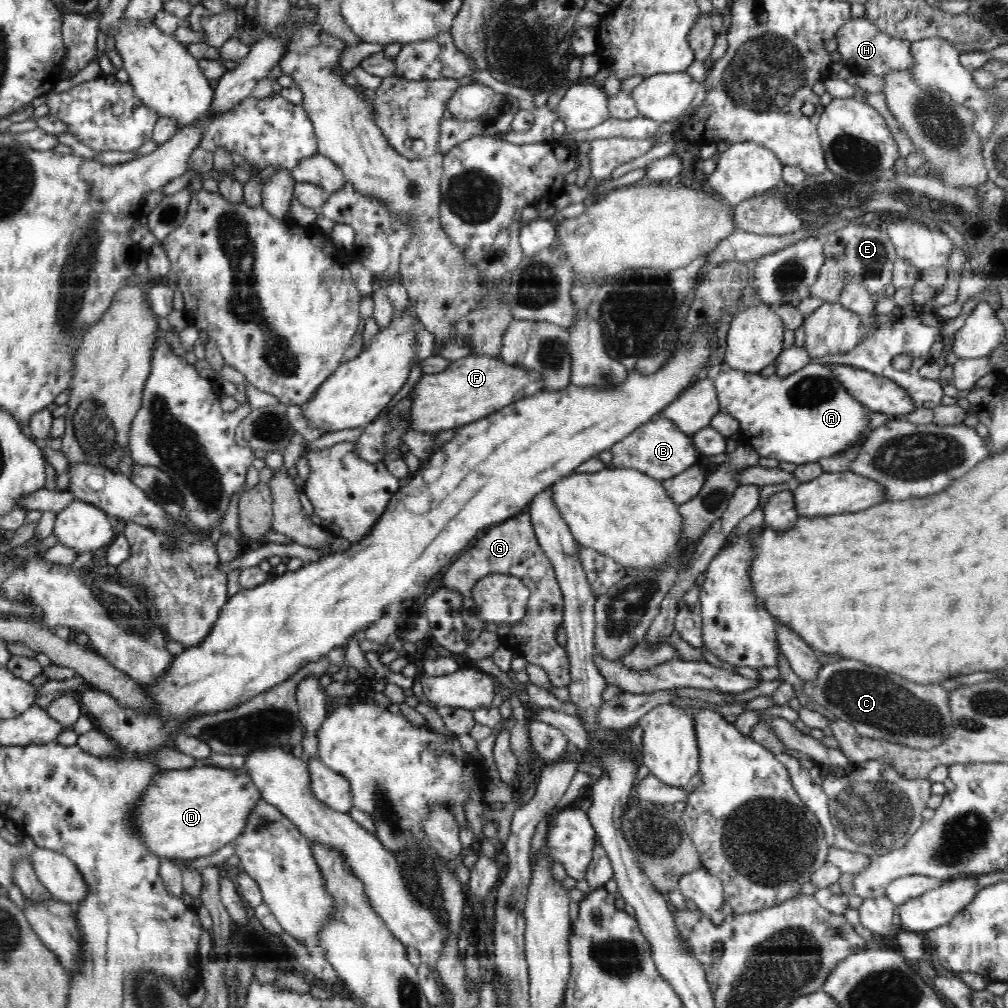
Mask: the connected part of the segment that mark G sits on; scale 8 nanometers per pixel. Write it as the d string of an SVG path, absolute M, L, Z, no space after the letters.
M528 511L517 513L509 519L503 520L501 523L492 525L480 532L478 536L470 542L469 546L456 556L447 567L446 573L442 576L442 584L444 584L444 586L462 593L462 614L464 615L468 627L471 629L474 628L473 631L470 632L469 639L467 640L469 644L473 644L482 633L478 610L475 607L474 599L472 599L474 584L481 578L484 578L484 576L496 574L496 572L516 576L530 589L526 616L524 616L523 620L520 620L520 622L517 622L512 626L509 642L510 650L524 657L528 664L542 667L546 671L546 674L548 674L548 679L550 679L551 684L554 687L569 687L571 676L569 673L570 662L568 652L565 648L560 646L556 640L557 630L560 626L563 626L563 610L565 605L563 594L559 587L559 582L555 577L555 570L553 569L549 558L546 556L546 553L539 545L535 530L533 529L533 524L531 523L531 516Z

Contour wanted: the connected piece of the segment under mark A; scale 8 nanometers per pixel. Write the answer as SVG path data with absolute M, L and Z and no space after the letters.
M811 360L802 370L783 378L776 374L771 377L763 377L758 372L734 370L725 362L709 366L705 376L715 384L720 412L733 416L740 422L741 426L738 431L740 439L737 442L754 448L761 457L773 456L778 460L798 465L842 454L848 448L856 445L871 422L872 411L850 395L846 388L840 386L839 382L833 378L833 372L830 372L829 366L817 360Z

